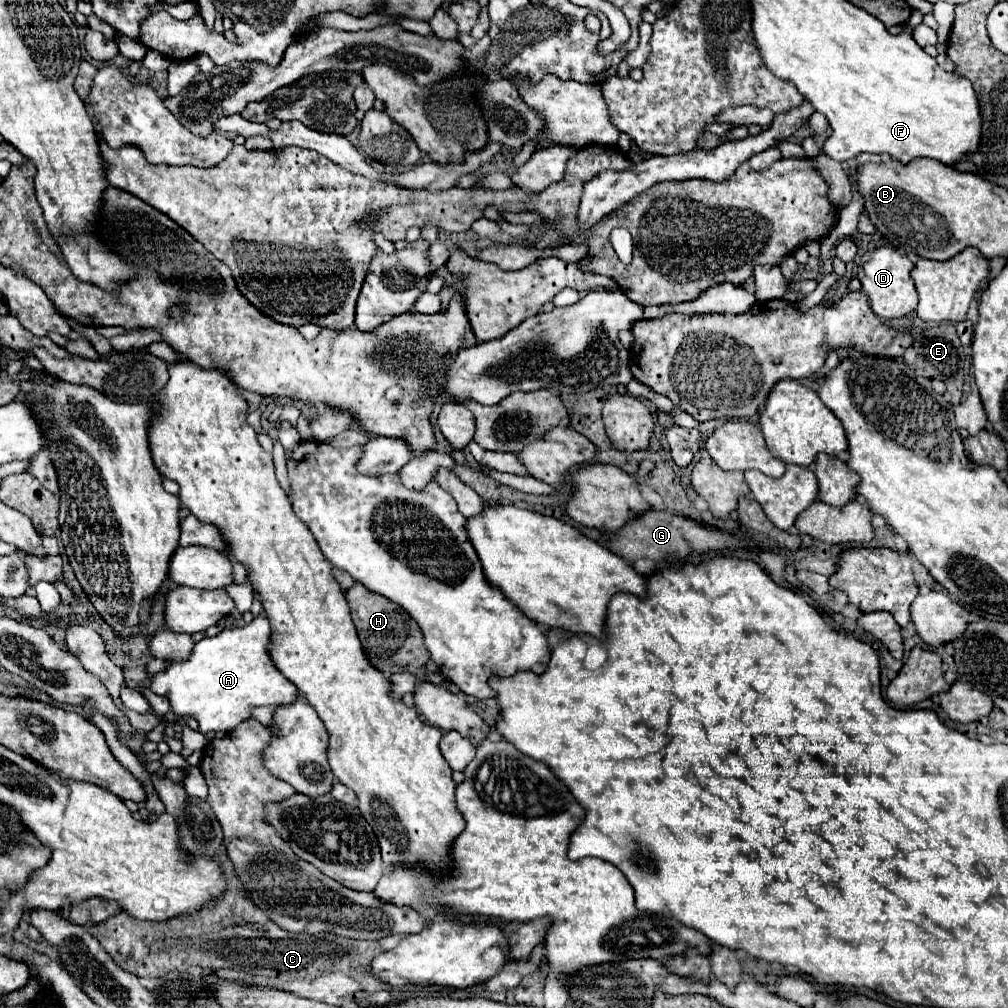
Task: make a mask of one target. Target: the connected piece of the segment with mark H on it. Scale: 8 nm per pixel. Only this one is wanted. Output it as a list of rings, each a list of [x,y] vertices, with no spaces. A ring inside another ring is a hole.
[[[355,582],[345,592],[347,604],[351,608],[351,618],[357,628],[359,640],[363,644],[365,656],[383,674],[395,674],[395,672],[411,672],[419,676],[419,682],[425,680],[425,668],[429,664],[429,650],[423,644],[423,632],[417,626],[417,622],[401,608],[399,604],[387,600],[381,594],[375,594],[367,590],[363,584]]]

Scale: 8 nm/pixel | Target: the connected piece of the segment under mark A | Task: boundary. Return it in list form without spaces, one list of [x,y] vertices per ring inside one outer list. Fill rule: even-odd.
[[[263,614],[253,618],[253,622],[247,626],[229,628],[217,636],[203,638],[195,644],[187,662],[169,662],[165,672],[155,674],[151,680],[151,690],[169,698],[171,710],[177,716],[193,714],[203,734],[211,730],[229,732],[237,724],[249,720],[253,708],[267,704],[293,704],[299,696],[297,686],[273,664],[269,640],[271,626]]]

